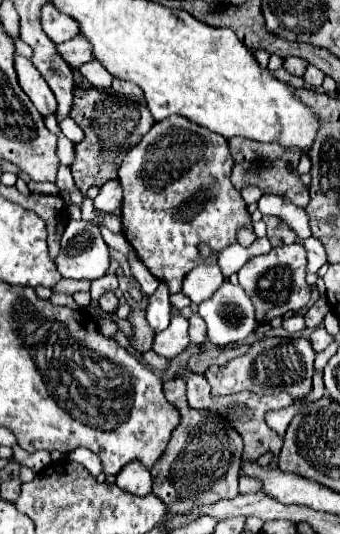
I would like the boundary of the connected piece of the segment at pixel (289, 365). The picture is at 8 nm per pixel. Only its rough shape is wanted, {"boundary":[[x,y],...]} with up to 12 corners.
{"boundary":[[262,338],[204,372],[212,396],[312,390],[306,338]]}

